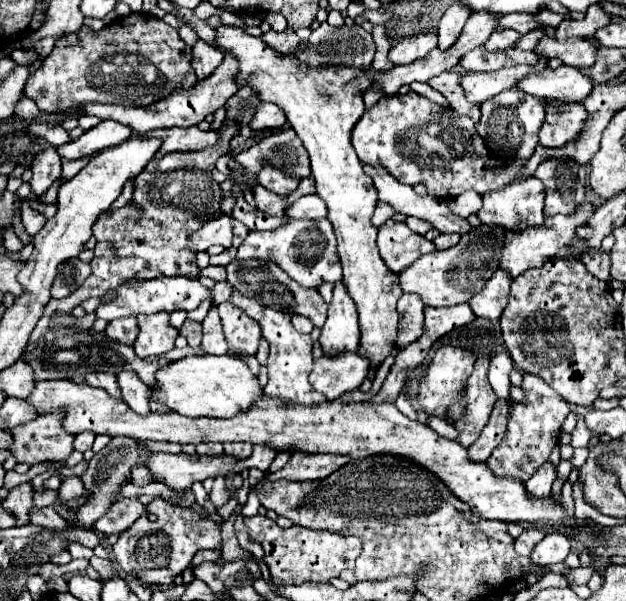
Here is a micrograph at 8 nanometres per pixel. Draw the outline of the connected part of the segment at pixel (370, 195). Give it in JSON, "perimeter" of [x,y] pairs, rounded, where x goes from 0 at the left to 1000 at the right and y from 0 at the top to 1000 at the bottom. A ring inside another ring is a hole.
{"perimeter":[[[350,37],[343,47],[343,77],[356,87],[366,87],[369,93],[379,97],[382,103],[382,120],[375,126],[379,143],[398,143],[401,150],[411,153],[411,163],[417,170],[436,170],[446,180],[455,183],[458,200],[465,213],[474,220],[474,226],[484,233],[484,243],[490,246],[497,260],[497,286],[503,293],[503,309],[506,309],[506,326],[519,333],[526,356],[522,366],[532,373],[532,386],[538,393],[538,423],[548,443],[548,473],[554,479],[554,489],[567,499],[570,519],[573,519],[573,542],[577,542],[577,572],[573,572],[573,589],[589,599],[593,612],[605,612],[618,592],[637,582],[634,576],[634,556],[637,556],[637,529],[641,522],[634,519],[634,499],[641,496],[641,483],[634,473],[634,456],[618,449],[612,429],[605,426],[602,413],[602,379],[593,376],[593,356],[602,339],[602,323],[599,313],[593,309],[593,296],[580,286],[580,273],[570,263],[564,243],[561,243],[561,210],[573,200],[573,190],[580,190],[583,173],[580,173],[580,156],[593,143],[593,130],[573,113],[564,110],[510,110],[497,113],[487,103],[478,103],[462,93],[446,93],[442,83],[430,80],[417,63],[407,63],[395,57],[388,47],[379,43],[363,43]]]}

